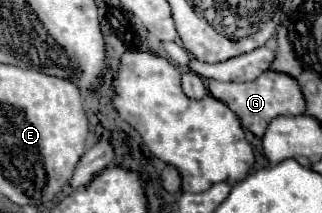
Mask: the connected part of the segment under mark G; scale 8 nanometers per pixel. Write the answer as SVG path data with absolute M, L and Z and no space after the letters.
M265 71L255 81L249 83L221 83L221 81L209 81L209 93L223 101L257 137L263 137L267 125L271 119L279 115L303 115L305 111L305 99L301 95L301 87L297 87L297 81L291 75L277 73L277 71Z

